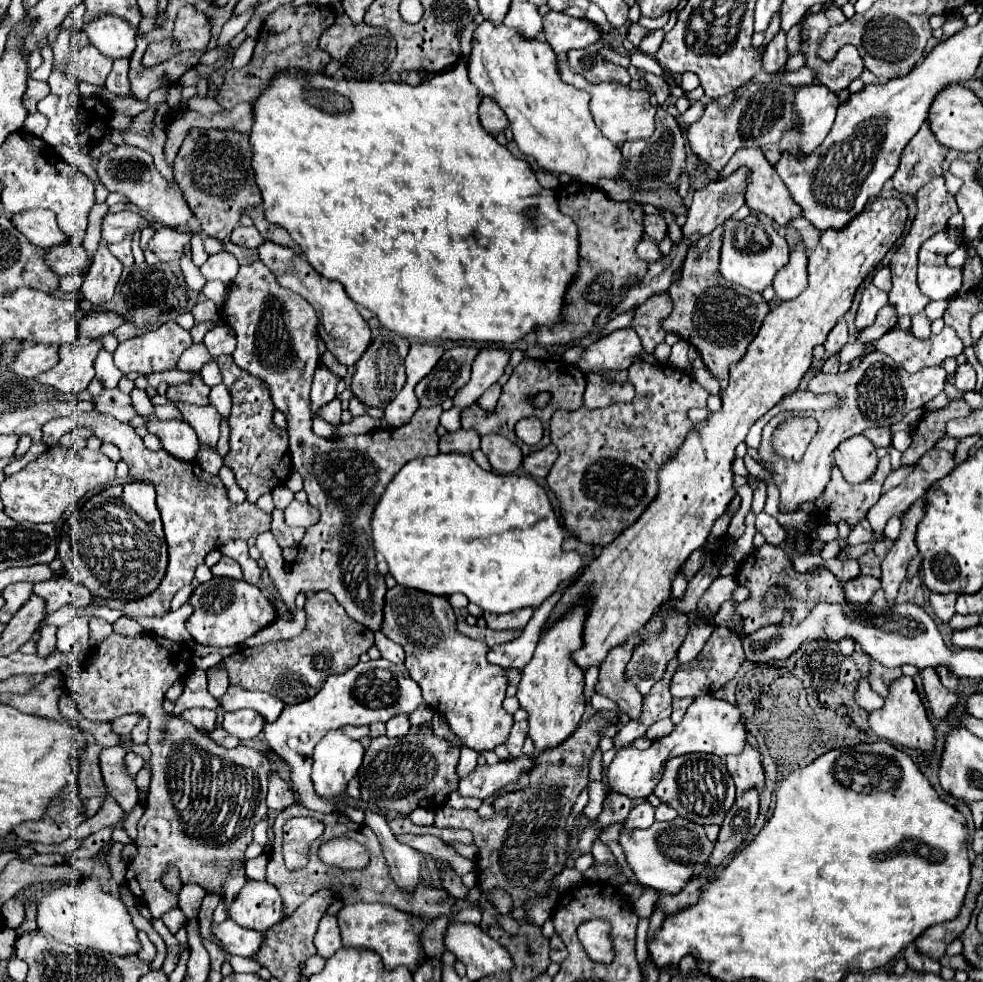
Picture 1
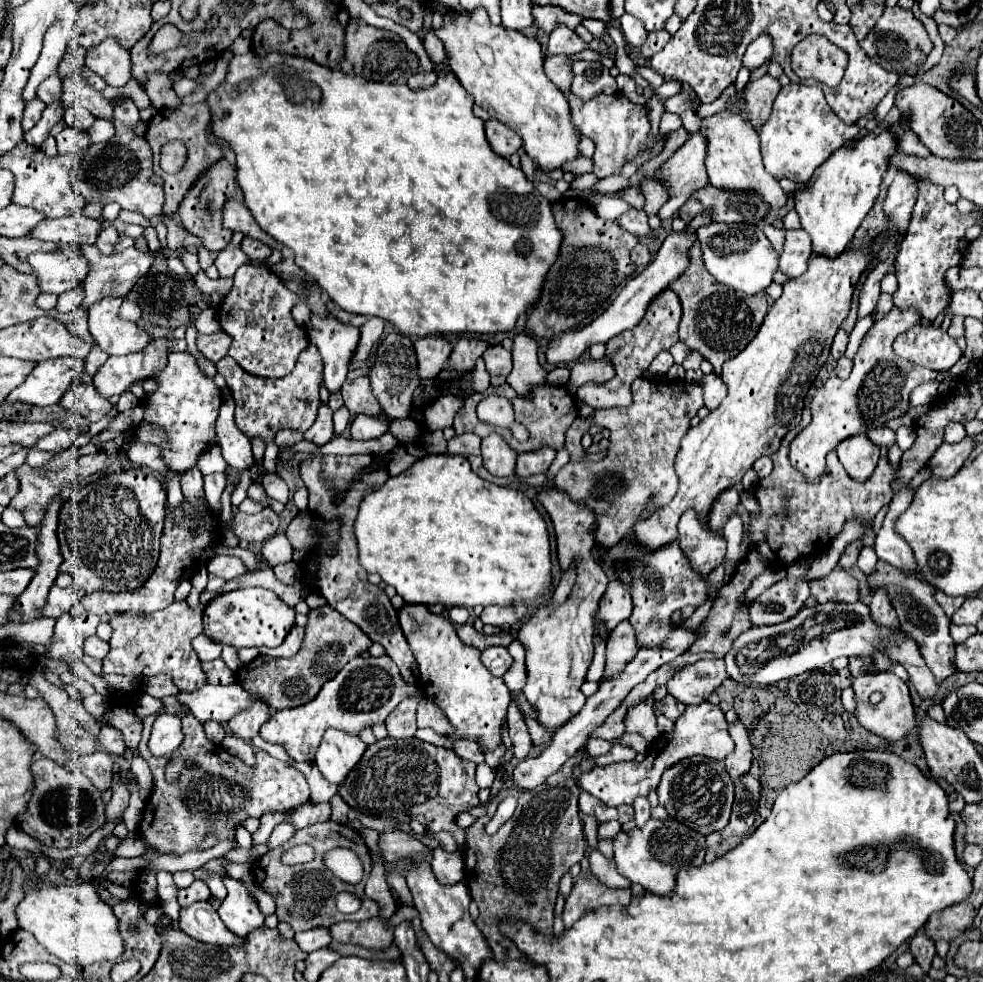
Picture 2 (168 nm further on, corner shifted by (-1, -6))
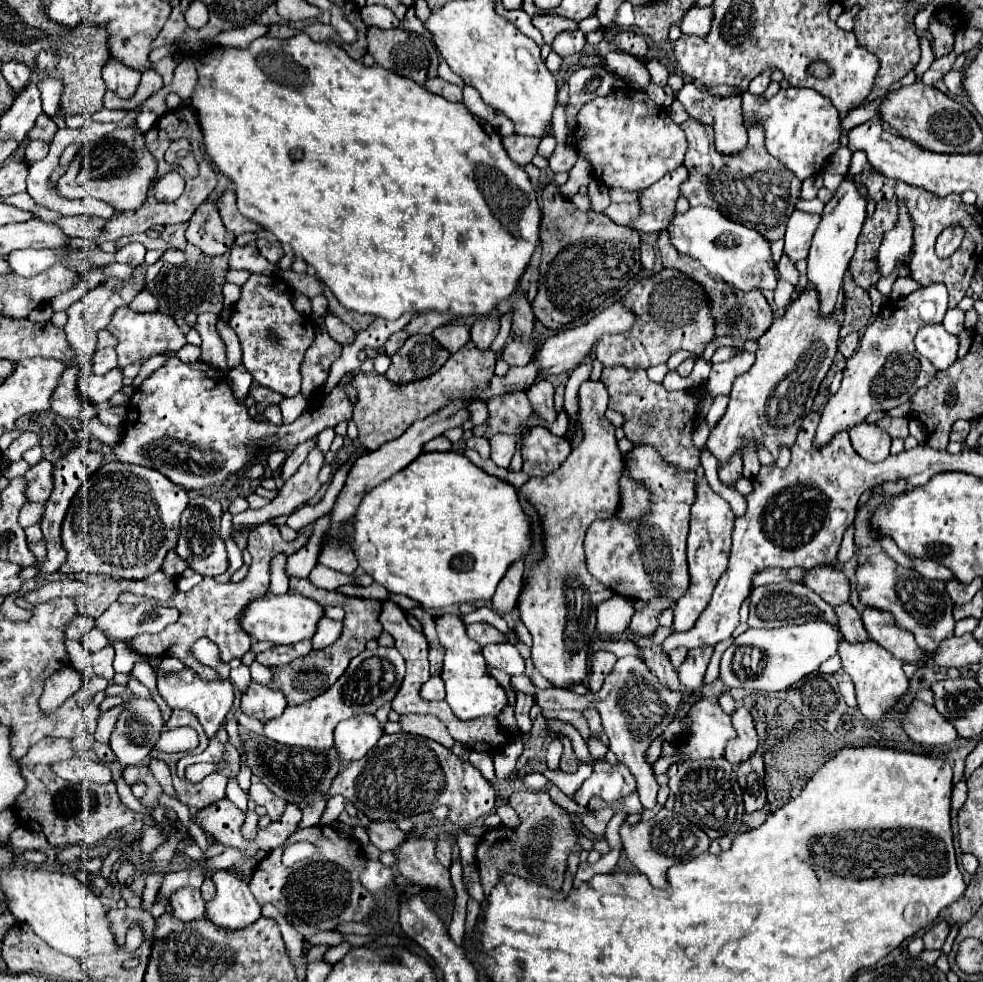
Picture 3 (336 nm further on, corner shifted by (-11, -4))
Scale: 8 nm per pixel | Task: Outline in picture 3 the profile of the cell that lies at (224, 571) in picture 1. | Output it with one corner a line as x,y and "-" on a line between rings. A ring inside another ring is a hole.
197,497
189,503
189,507
181,515
179,527
179,541
177,541
177,555
187,561
187,565
199,575
221,575
227,571
227,553
225,543
219,533
221,523
221,505
211,497

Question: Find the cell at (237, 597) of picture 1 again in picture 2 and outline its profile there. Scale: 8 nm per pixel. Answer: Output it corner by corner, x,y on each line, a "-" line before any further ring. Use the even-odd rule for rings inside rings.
249,587
239,591
221,593
211,599
203,611
203,633
219,645
241,647
277,647
295,625
295,611
287,607
273,591

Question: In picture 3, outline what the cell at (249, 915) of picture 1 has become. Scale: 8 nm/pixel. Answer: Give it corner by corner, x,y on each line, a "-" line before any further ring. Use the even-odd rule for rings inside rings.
215,871
215,897
207,901
207,919
227,929
239,929
261,917
261,907
251,895
247,883
229,871

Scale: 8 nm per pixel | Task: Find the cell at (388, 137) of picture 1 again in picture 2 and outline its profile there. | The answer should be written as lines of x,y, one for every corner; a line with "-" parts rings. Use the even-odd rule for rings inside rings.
249,51
231,59
225,81
209,93
207,103
213,115
213,135
229,143
237,155
237,183
243,189
245,203
255,221
267,235
295,251
295,263
307,271
341,309
381,317
409,337
429,337
447,333
507,333
515,329
519,315
527,315
533,305
537,305
541,285
545,285
545,273
549,273
557,261
563,241
563,233
553,219
553,201
545,199
519,167
513,167
505,157
493,153
485,139
483,121
473,115
473,97
465,93
451,69
439,71
433,87
411,91
407,85
373,83
363,77
345,75
339,69
321,67
303,57
271,53
261,59

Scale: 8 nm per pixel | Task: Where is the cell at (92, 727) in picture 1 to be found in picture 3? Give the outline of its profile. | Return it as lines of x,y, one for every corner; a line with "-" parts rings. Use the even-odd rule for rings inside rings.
41,739
31,747
31,751
17,761
17,765
53,765
57,761
73,757
73,749
69,739

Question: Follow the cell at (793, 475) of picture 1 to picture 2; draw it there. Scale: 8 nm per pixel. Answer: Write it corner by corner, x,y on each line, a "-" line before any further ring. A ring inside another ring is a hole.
893,309
885,319
873,323
873,327
867,331
867,335
863,337
859,351
853,359
853,371
847,379
839,379
839,377
831,377
823,383
823,387
817,389
813,401
811,401
811,423
791,441
791,449
789,449
789,461
791,465
805,477
805,481
821,481
821,473
825,471
825,457
829,451
837,449
837,445
853,435
861,435
867,433
869,429
875,427
883,427
887,421
897,419
901,415
905,415
909,411
909,397
913,393
913,389
917,385
923,383
931,383
937,379
937,373
925,367
917,367
897,355
893,355
891,343
895,341
895,337
907,329
911,329
913,325
917,325
921,319
921,315
915,309

